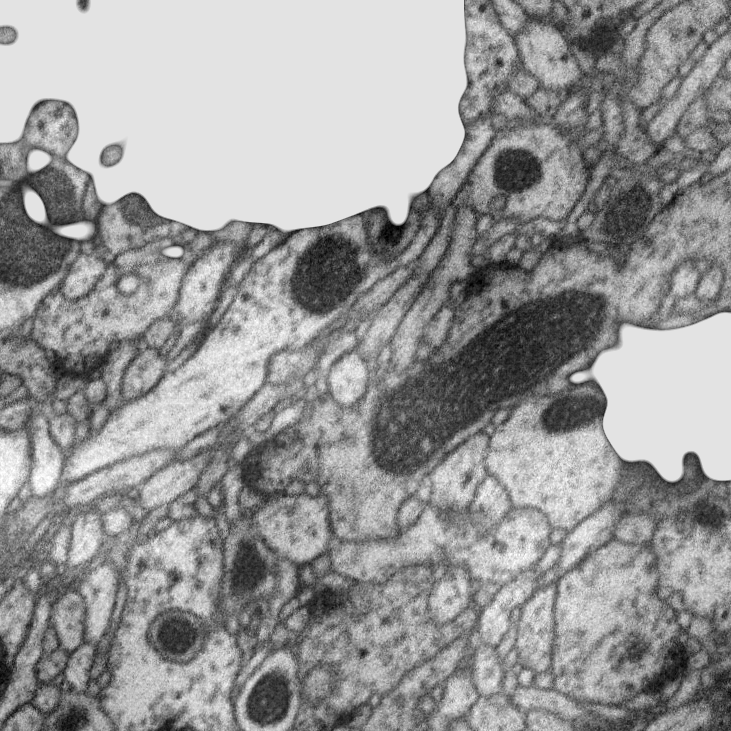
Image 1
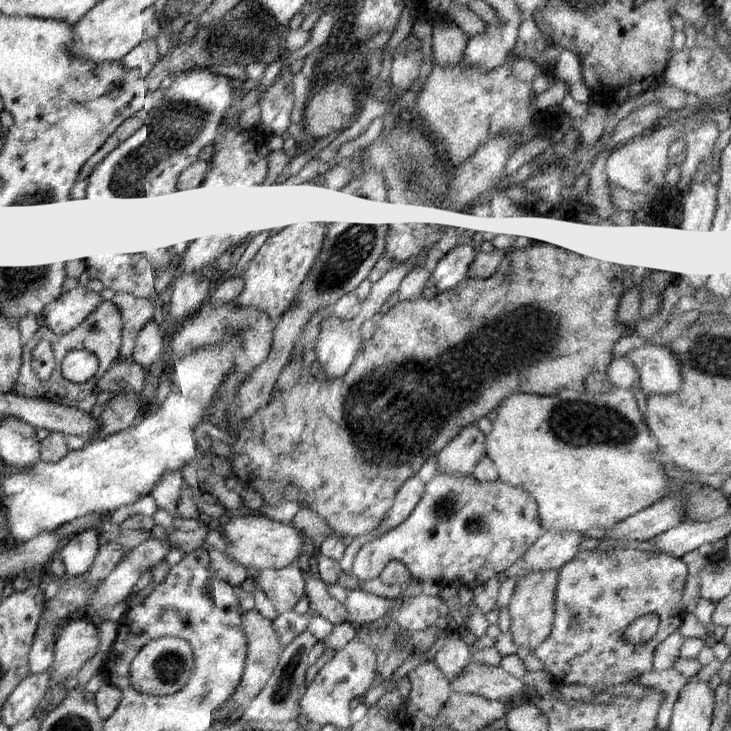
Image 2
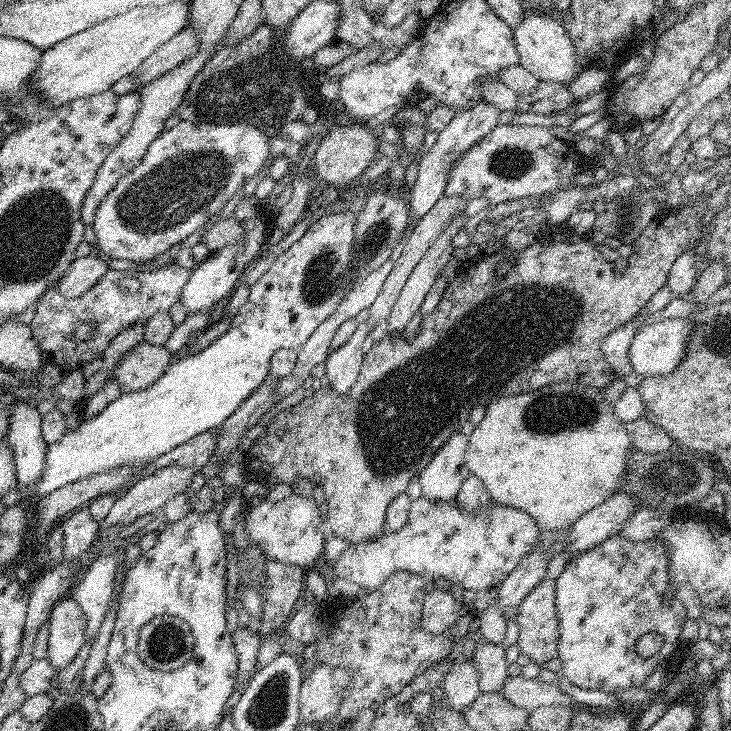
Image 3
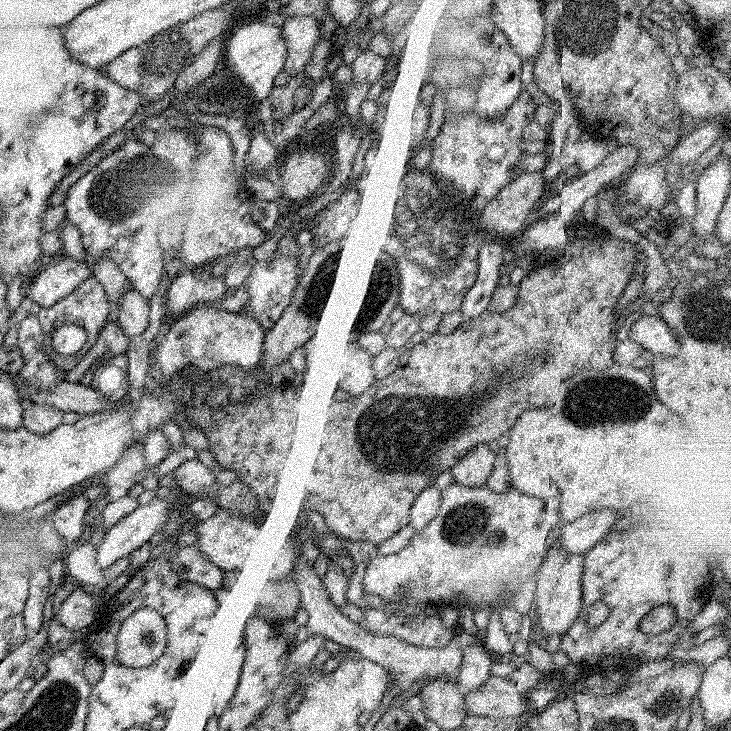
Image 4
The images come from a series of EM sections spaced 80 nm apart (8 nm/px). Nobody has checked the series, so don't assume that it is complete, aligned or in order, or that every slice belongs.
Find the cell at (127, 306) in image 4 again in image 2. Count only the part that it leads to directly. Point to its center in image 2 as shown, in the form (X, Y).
(151, 341)

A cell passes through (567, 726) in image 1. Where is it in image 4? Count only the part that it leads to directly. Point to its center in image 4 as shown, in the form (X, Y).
(559, 721)

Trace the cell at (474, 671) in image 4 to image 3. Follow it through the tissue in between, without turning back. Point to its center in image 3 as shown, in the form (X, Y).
(462, 688)

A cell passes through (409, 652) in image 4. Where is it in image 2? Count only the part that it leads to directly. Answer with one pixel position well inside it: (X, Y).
(322, 604)

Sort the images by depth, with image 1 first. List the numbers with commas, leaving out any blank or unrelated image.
1, 3, 2, 4

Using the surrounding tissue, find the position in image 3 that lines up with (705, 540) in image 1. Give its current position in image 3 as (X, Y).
(705, 538)

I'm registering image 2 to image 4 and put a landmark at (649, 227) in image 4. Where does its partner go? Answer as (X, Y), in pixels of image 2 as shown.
(644, 209)

